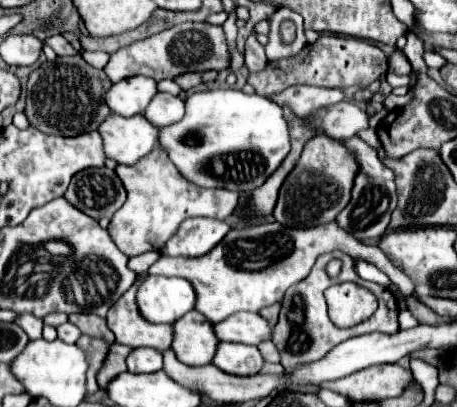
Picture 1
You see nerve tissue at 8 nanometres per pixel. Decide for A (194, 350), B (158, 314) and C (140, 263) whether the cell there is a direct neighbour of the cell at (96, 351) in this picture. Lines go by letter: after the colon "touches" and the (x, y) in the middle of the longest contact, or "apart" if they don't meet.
A: apart
B: apart
C: apart

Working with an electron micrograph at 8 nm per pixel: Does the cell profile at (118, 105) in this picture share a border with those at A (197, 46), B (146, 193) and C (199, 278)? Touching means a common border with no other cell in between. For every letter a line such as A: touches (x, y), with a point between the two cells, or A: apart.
A: touches (136, 75)
B: apart
C: apart

